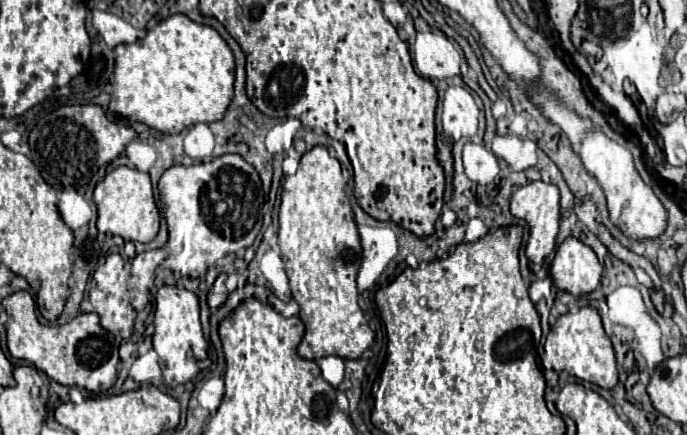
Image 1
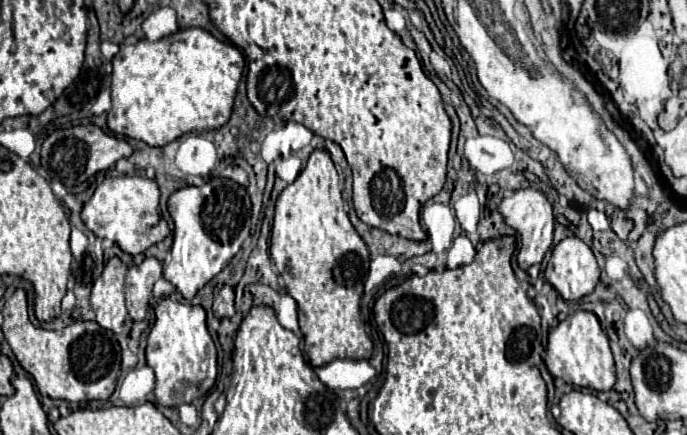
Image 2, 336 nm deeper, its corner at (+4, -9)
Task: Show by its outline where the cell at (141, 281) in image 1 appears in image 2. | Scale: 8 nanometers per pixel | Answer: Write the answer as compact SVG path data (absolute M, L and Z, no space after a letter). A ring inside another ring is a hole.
M149 257L141 265L133 265L127 271L125 277L125 297L127 297L127 311L133 321L143 321L149 299L151 299L151 289L155 281L161 277L163 265L155 259Z

